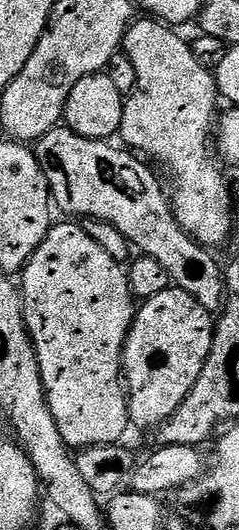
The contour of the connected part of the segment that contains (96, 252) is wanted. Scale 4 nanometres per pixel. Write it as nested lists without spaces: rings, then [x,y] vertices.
[[[62,220],[59,224],[51,225],[48,236],[36,248],[36,252],[30,257],[30,263],[20,274],[20,293],[22,295],[22,315],[26,321],[26,330],[34,341],[36,360],[40,368],[42,386],[46,390],[46,402],[52,412],[52,420],[56,420],[56,428],[60,428],[60,436],[64,438],[64,444],[71,448],[85,448],[88,446],[112,446],[123,441],[122,433],[126,426],[131,425],[128,394],[124,389],[124,375],[122,373],[122,350],[126,346],[126,337],[130,335],[130,326],[134,322],[136,313],[136,299],[130,290],[130,280],[123,263],[117,262],[112,255],[104,252],[88,232],[84,232],[81,225],[70,220]]]

